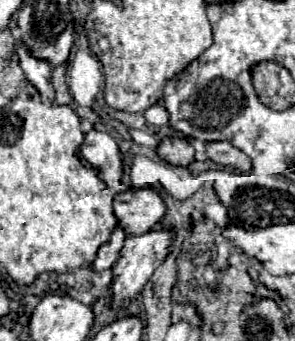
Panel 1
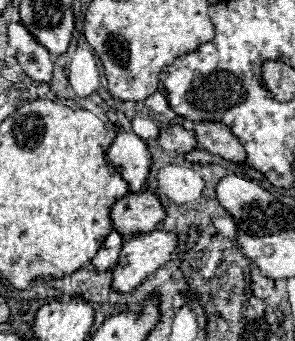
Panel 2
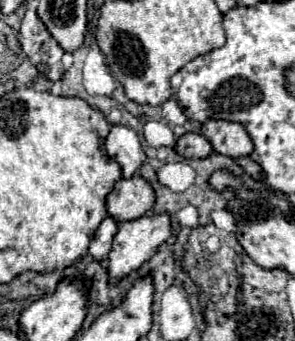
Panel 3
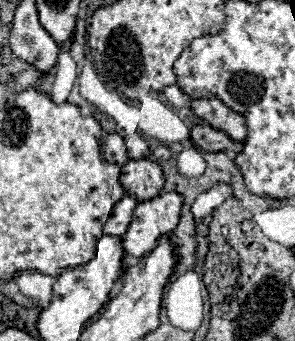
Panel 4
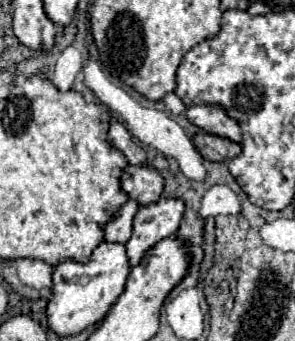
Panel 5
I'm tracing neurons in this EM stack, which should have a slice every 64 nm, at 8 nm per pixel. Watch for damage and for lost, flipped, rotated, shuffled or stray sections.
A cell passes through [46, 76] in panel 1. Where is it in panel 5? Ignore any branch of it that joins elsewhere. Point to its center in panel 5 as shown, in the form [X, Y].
[32, 27]

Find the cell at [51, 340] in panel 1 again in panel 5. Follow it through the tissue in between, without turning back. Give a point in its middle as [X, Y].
[82, 293]

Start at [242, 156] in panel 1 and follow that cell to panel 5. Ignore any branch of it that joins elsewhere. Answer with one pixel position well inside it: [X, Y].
[210, 119]

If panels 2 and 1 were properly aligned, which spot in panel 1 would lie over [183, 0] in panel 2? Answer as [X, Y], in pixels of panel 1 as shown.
[182, 6]

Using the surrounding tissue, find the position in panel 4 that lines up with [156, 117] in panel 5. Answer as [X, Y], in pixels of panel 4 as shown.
[158, 107]

